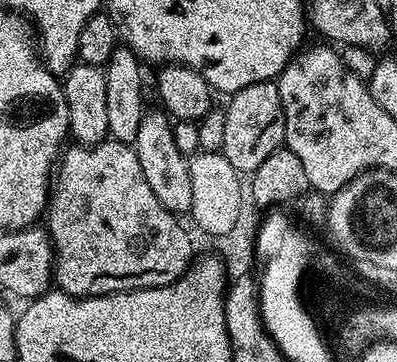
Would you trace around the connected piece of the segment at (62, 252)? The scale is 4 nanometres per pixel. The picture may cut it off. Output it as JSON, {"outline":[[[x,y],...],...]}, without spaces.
{"outline":[[[115,139],[104,140],[101,144],[91,144],[88,146],[66,147],[60,153],[59,163],[55,168],[55,179],[51,184],[49,203],[43,220],[47,225],[49,238],[52,240],[53,255],[55,257],[55,284],[62,292],[68,296],[106,296],[112,292],[131,292],[135,288],[162,288],[168,284],[173,284],[195,259],[193,244],[189,241],[189,236],[185,233],[185,228],[180,224],[178,217],[169,212],[159,202],[154,191],[151,190],[150,183],[146,181],[146,175],[139,166],[139,159],[136,158],[136,150],[133,144],[124,144]]]}

